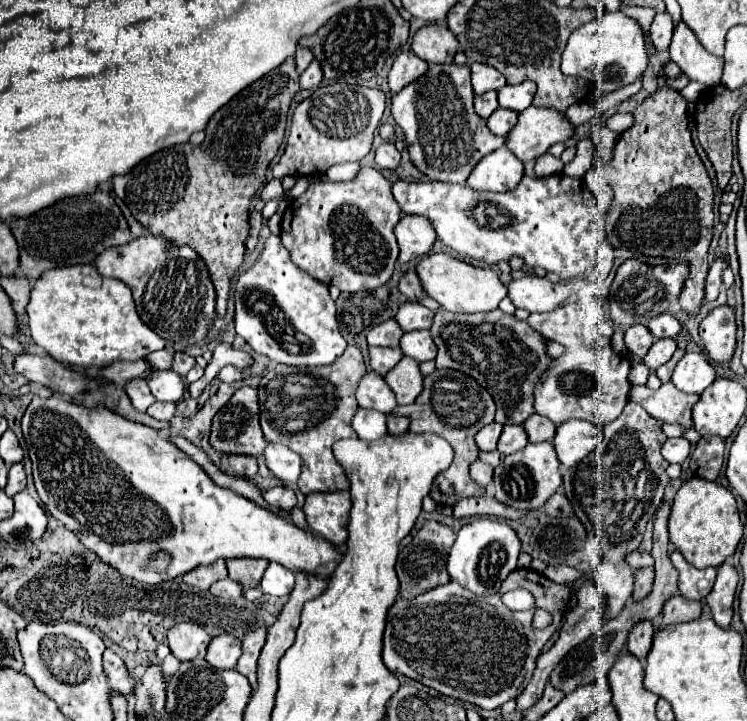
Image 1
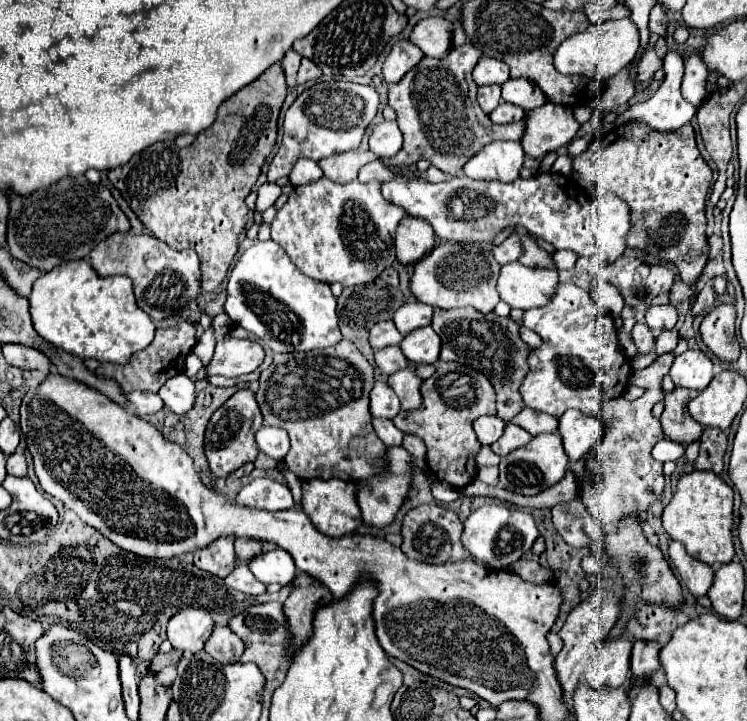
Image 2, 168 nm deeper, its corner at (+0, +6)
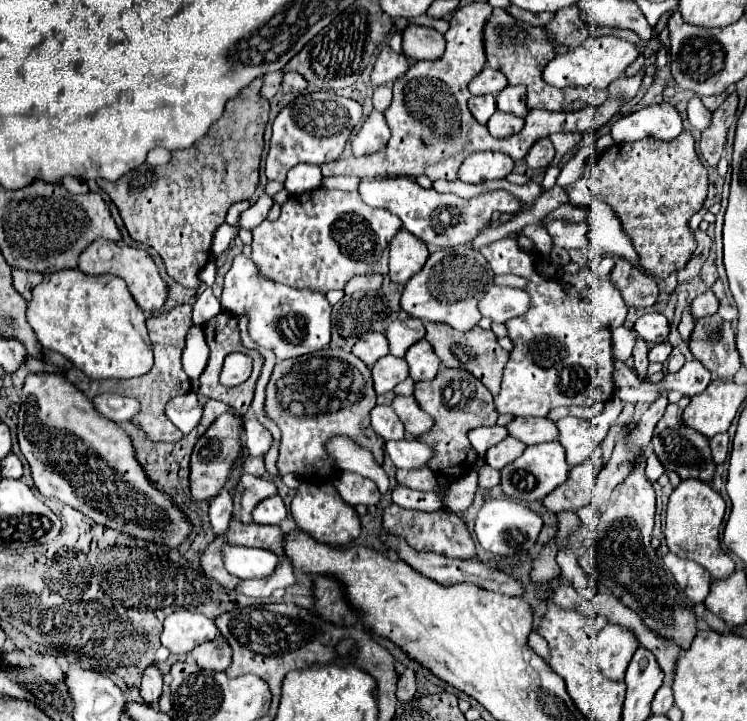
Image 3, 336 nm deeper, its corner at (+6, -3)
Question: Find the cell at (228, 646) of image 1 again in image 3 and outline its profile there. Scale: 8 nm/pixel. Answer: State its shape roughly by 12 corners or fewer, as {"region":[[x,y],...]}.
{"region":[[218,637],[202,643],[192,657],[202,669],[226,671],[230,645]]}

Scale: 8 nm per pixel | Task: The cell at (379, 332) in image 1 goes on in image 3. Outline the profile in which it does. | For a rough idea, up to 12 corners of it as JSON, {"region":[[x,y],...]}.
{"region":[[366,333],[352,353],[372,367],[388,355],[384,333]]}

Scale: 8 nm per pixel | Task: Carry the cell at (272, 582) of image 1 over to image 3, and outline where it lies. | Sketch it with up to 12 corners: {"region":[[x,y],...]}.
{"region":[[224,543],[226,571],[240,579],[274,573],[278,557],[266,549]]}

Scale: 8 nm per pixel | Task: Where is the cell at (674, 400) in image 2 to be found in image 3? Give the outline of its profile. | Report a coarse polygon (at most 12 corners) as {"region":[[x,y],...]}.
{"region":[[688,397],[670,403],[652,449],[680,479],[712,483],[710,441],[682,423]]}

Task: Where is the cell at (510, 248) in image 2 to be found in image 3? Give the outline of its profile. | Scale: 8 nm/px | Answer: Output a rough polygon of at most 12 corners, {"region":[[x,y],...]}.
{"region":[[480,247],[528,281],[496,411],[546,417],[614,395],[610,329],[572,313],[538,253]]}

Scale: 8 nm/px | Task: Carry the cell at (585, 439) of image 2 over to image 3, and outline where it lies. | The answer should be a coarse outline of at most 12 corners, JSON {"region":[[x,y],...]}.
{"region":[[606,401],[592,421],[562,417],[558,441],[570,467],[606,439],[624,403]]}

